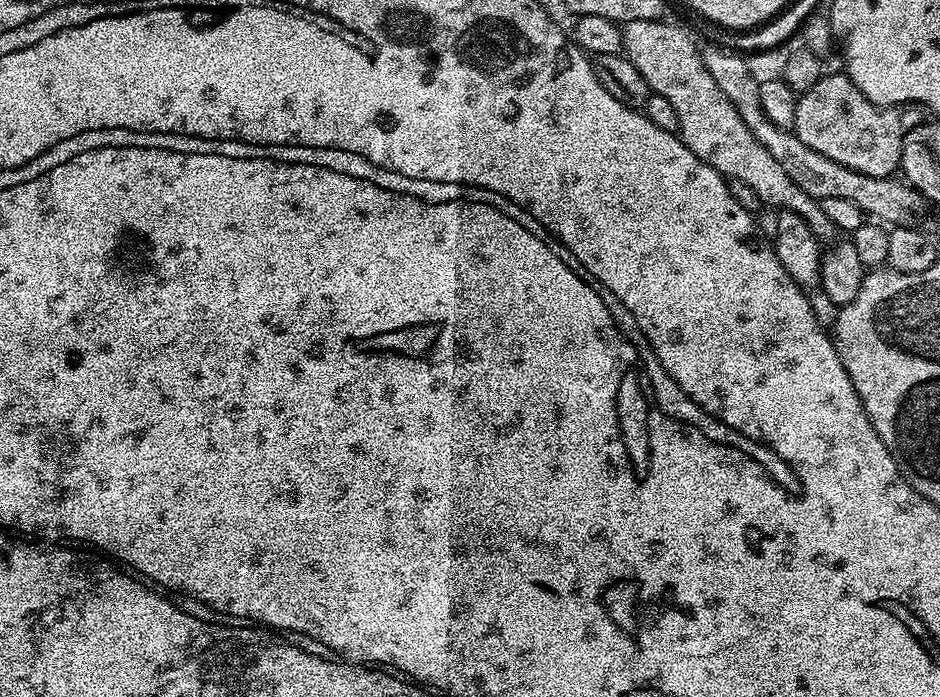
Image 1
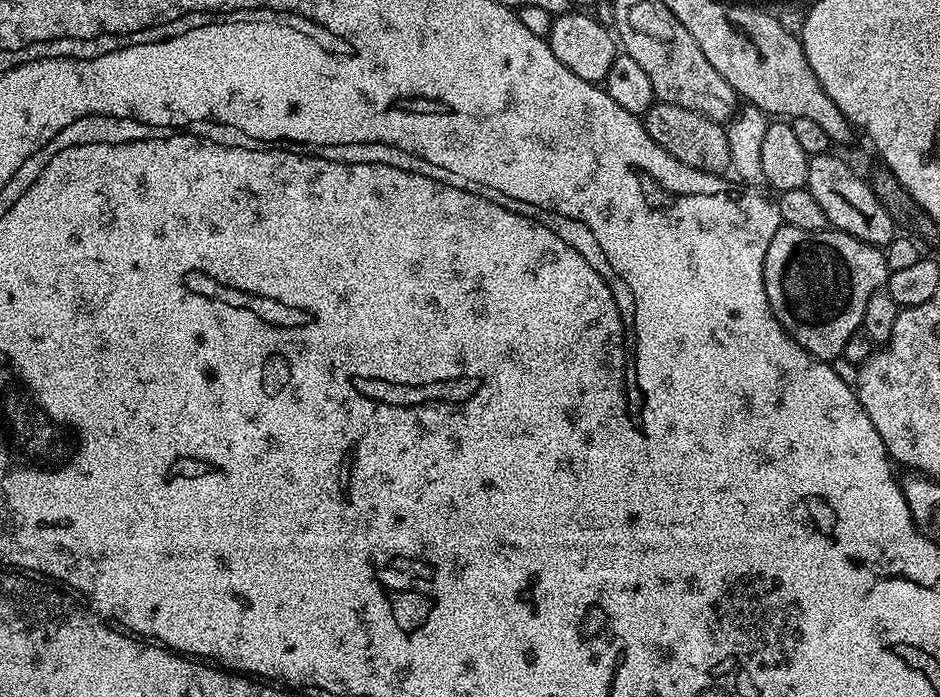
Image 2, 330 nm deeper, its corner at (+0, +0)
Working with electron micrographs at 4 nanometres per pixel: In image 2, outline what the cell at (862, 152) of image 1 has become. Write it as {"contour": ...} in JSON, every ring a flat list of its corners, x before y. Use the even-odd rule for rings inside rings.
{"contour":[[831,151,808,161,808,189,825,212,829,225,837,232,845,232,867,244,887,246,898,229,885,204,874,194,871,183,863,180,840,156]]}

